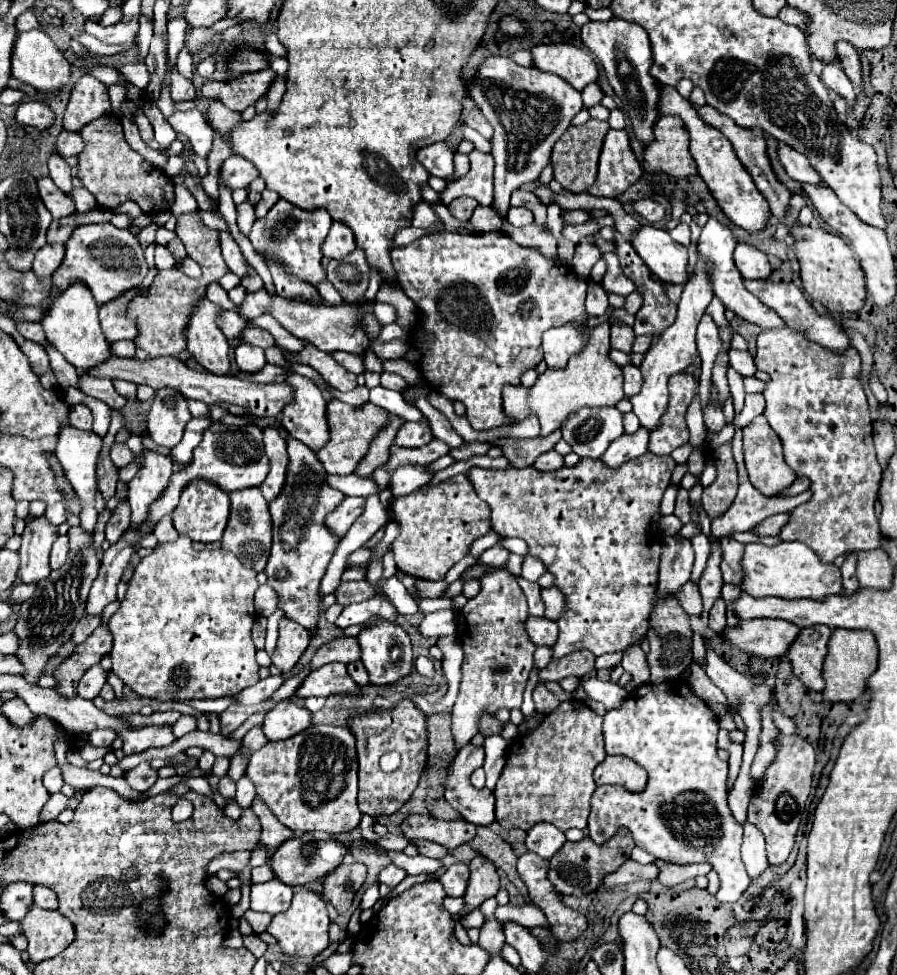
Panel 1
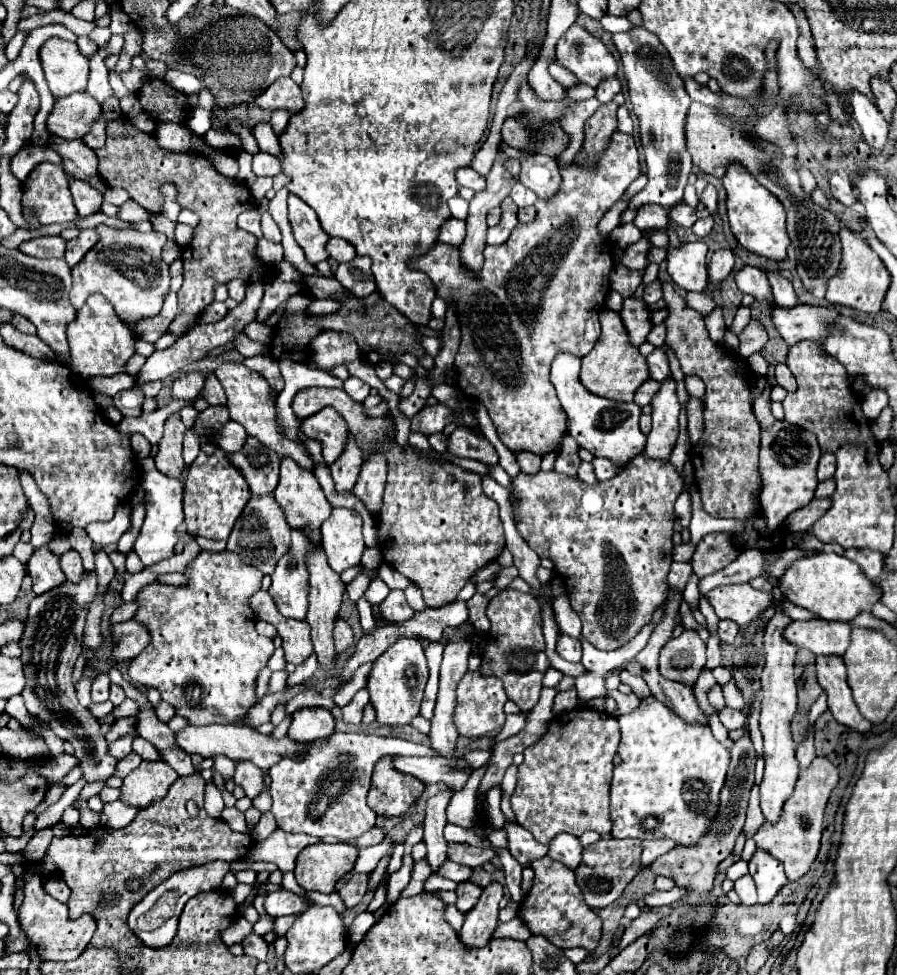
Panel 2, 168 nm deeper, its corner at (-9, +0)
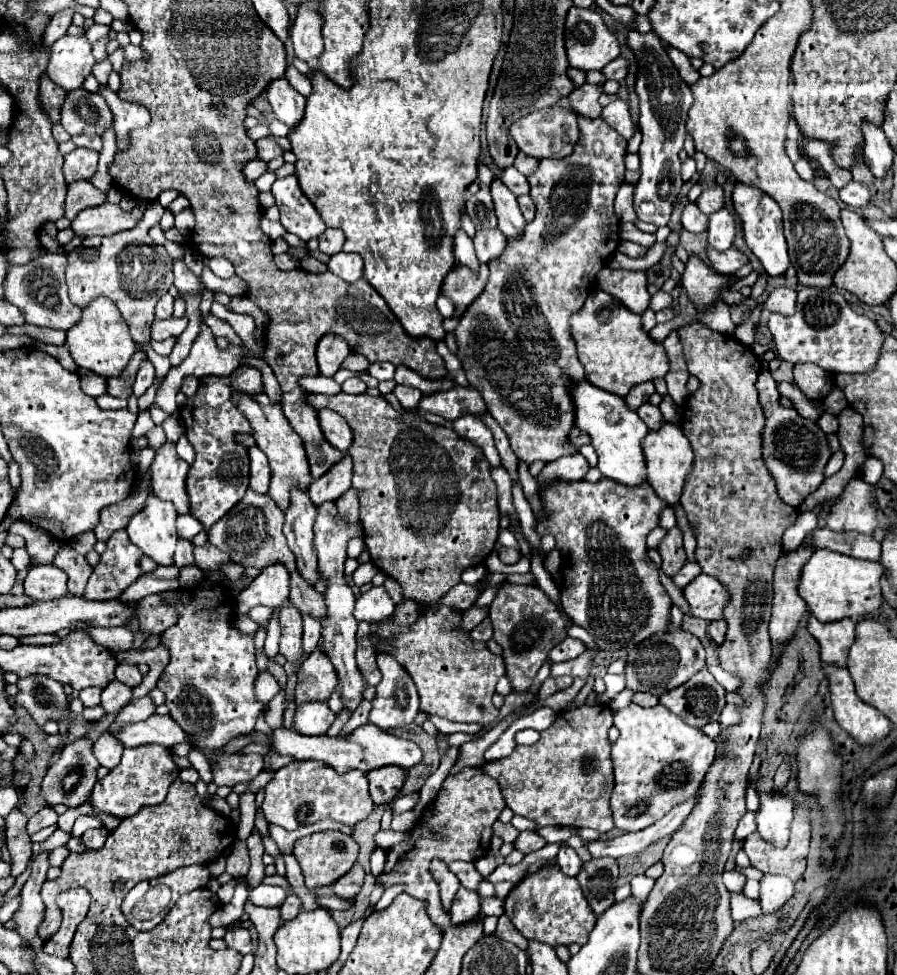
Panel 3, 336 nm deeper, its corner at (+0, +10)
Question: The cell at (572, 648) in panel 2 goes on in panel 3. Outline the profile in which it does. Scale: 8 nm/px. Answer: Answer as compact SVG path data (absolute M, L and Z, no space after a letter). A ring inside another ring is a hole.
M566 638L558 646L554 646L554 650L550 650L550 658L552 658L552 662L564 662L564 660L576 658L582 652L584 652L584 644L580 640Z

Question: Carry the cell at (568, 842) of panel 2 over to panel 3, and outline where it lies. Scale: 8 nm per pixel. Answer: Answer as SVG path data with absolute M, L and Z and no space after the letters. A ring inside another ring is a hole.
M560 844L556 862L558 862L560 870L562 870L566 876L576 876L578 870L580 870L580 866L582 866L582 860L578 858L578 854L576 854L568 844Z

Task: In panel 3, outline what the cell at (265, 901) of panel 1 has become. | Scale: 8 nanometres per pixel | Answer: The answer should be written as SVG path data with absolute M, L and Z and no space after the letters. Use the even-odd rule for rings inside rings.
M260 884L258 888L254 888L248 896L248 900L256 906L268 906L268 908L276 908L282 906L282 902L286 900L286 892L280 886L268 886L268 884Z

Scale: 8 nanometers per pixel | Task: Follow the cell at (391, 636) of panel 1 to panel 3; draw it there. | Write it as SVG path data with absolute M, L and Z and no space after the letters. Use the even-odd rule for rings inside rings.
M378 652L376 662L382 672L382 680L376 686L376 696L372 700L372 710L370 710L370 722L382 730L392 730L392 728L412 724L414 718L418 716L420 708L418 708L418 690L410 678L410 674L406 674L406 670L402 670L400 662L388 652Z

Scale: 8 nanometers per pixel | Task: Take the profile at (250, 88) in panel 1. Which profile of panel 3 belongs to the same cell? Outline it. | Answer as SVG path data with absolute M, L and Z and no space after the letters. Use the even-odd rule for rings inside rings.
M278 78L270 82L266 94L276 118L288 126L296 126L296 122L304 114L306 98L300 92L296 92L286 78Z

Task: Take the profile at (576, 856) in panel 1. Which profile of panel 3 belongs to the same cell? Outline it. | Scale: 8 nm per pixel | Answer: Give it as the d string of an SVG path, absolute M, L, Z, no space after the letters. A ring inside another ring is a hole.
M592 858L582 864L576 880L582 886L584 898L596 914L608 910L614 904L614 888L618 880L618 862L616 858Z

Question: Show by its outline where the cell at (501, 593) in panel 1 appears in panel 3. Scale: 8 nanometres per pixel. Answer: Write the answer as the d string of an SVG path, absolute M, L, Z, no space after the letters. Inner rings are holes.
M510 582L498 584L496 598L488 606L494 634L492 638L502 646L502 660L506 664L506 678L514 692L528 692L536 672L548 658L548 652L566 638L566 618L560 616L556 604L536 586L518 586Z

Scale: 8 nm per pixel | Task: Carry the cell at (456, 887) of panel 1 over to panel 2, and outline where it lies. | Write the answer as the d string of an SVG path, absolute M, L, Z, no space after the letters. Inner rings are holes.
M471 882L459 884L459 888L457 888L457 904L455 904L457 910L461 914L467 914L477 904L479 896L481 896L481 888L479 886L475 886Z

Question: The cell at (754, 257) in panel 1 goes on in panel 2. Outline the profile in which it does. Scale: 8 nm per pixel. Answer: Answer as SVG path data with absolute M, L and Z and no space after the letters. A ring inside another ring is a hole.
M767 272L767 278L769 278L771 288L773 288L775 306L779 306L779 308L795 308L799 304L797 296L793 292L793 286L785 276L781 276L779 272Z

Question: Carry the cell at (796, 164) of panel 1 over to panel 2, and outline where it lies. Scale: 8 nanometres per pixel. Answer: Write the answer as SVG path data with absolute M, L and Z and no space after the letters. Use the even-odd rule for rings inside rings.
M831 174L829 178L829 184L831 184L831 190L833 190L833 196L845 204L845 206L853 206L859 202L857 198L857 190L851 186L849 178L845 174Z

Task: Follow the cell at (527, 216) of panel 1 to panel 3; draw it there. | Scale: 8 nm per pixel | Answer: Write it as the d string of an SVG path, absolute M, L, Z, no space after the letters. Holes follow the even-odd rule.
M528 194L518 196L518 204L520 204L520 210L522 210L526 222L530 222L530 220L534 218L534 212L536 212L536 210L534 210L534 202L532 202L532 198L530 198Z

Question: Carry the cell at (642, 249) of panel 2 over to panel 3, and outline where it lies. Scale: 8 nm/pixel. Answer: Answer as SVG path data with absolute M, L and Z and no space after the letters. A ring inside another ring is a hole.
M628 30L626 36L628 46L632 48L636 60L638 60L638 76L636 76L636 84L634 90L640 98L640 120L638 120L638 128L642 132L642 144L638 150L640 156L640 180L638 186L634 190L634 212L638 216L638 220L644 222L652 222L656 226L666 226L670 220L670 212L672 212L672 202L676 200L676 194L682 188L682 178L680 178L680 152L684 150L684 138L686 138L686 114L688 108L692 106L694 98L690 92L690 86L686 86L686 82L680 78L678 70L674 68L674 64L670 62L670 56L666 52L664 42L654 34L654 32L638 32L638 30Z

